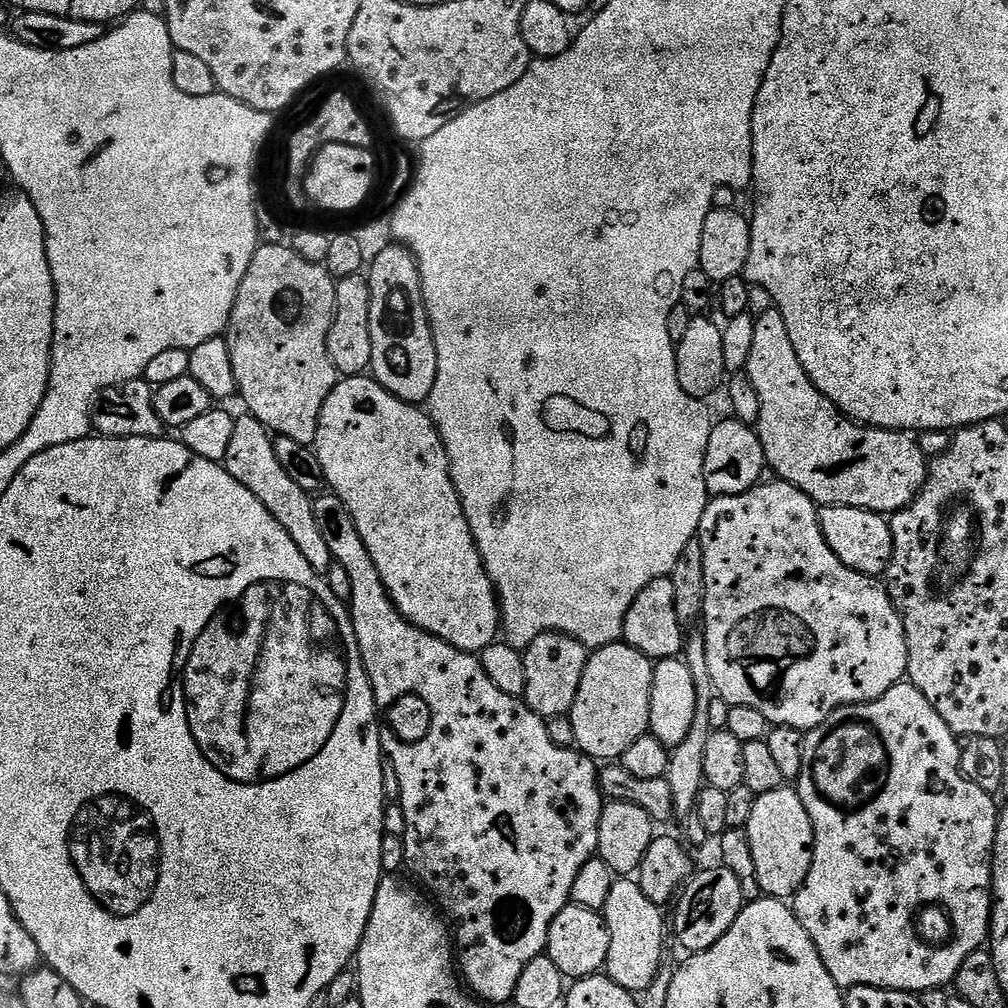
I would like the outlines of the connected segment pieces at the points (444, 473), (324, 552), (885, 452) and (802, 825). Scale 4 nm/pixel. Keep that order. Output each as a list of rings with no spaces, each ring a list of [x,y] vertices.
[[[371,375],[346,376],[334,386],[330,398],[326,398],[326,406],[322,406],[314,447],[322,462],[327,487],[335,495],[340,496],[342,502],[346,502],[358,526],[358,534],[362,534],[362,542],[366,542],[366,550],[370,550],[370,558],[374,558],[374,566],[378,566],[380,580],[386,586],[392,601],[396,603],[397,610],[414,626],[442,638],[463,652],[479,654],[486,646],[497,643],[502,632],[500,597],[496,595],[496,587],[492,584],[491,577],[488,576],[484,559],[476,545],[474,534],[470,530],[470,522],[464,513],[460,496],[456,493],[456,487],[452,481],[452,467],[448,461],[444,443],[427,411],[423,407],[402,402],[397,396],[387,392]]]
[[[251,414],[243,415],[236,416],[230,450],[226,450],[226,458],[222,462],[224,468],[234,479],[242,482],[242,486],[246,486],[246,490],[250,490],[250,494],[254,494],[254,498],[258,498],[258,502],[262,502],[269,514],[284,527],[286,534],[290,534],[304,562],[315,572],[327,573],[334,561],[330,546],[326,546],[322,526],[318,526],[318,518],[314,514],[313,497],[302,490],[302,486],[298,486],[290,474],[286,474],[286,466],[282,466],[278,460],[273,433],[268,431],[265,424],[258,422],[258,418]]]
[[[773,306],[756,316],[754,346],[750,346],[750,358],[746,375],[758,390],[758,402],[762,402],[760,420],[754,425],[760,433],[764,458],[769,469],[776,471],[779,479],[798,486],[818,506],[854,506],[881,514],[901,512],[924,488],[928,477],[929,457],[920,448],[919,439],[906,432],[889,428],[870,428],[849,420],[843,412],[827,400],[810,382],[798,354],[794,354],[794,342],[786,330],[786,318],[781,309]]]
[[[785,786],[762,794],[754,802],[747,829],[754,866],[758,869],[758,886],[765,897],[791,901],[810,874],[814,858],[814,826],[799,791]]]

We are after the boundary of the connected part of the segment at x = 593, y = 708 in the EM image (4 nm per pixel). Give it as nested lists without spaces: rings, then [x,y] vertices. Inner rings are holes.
[[[623,642],[608,644],[589,655],[570,713],[579,751],[597,762],[616,762],[636,739],[649,735],[653,667],[646,654]]]

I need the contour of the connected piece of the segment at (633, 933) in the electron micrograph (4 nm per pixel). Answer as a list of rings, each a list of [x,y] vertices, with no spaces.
[[[613,879],[610,898],[606,898],[606,906],[602,910],[610,934],[606,974],[627,992],[633,994],[645,992],[659,974],[661,965],[665,963],[664,916],[660,912],[663,912],[661,905],[650,902],[650,898],[642,894],[635,879]]]

